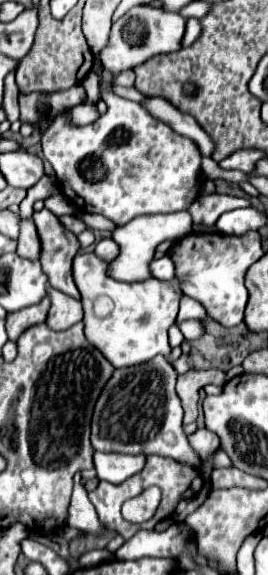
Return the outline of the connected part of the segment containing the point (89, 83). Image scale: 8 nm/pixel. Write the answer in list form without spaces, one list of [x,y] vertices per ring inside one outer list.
[[[90,71],[83,79],[82,84],[87,93],[86,101],[95,103],[97,101],[97,95],[99,95],[99,79],[97,79],[97,75]]]

